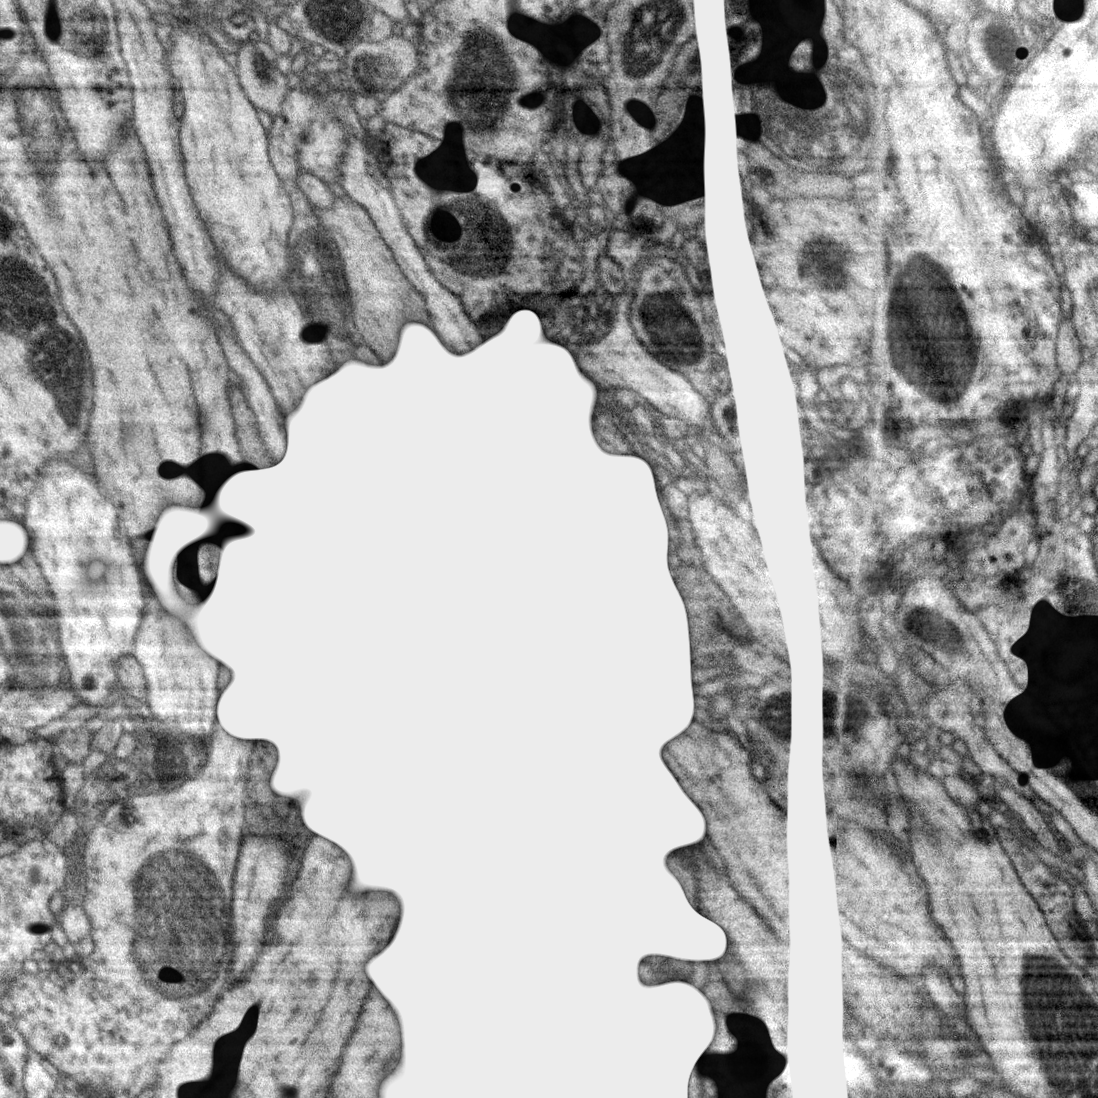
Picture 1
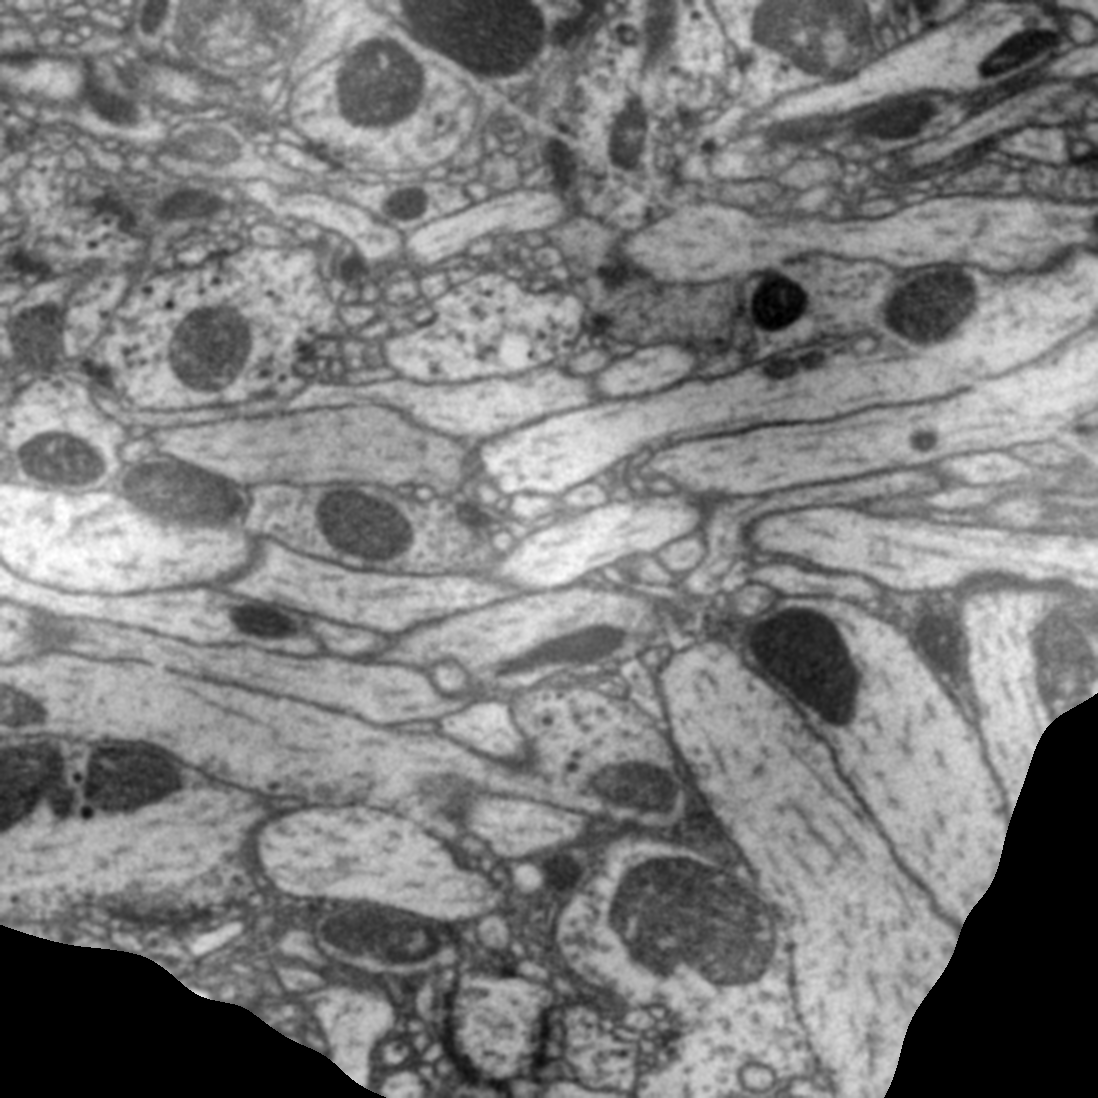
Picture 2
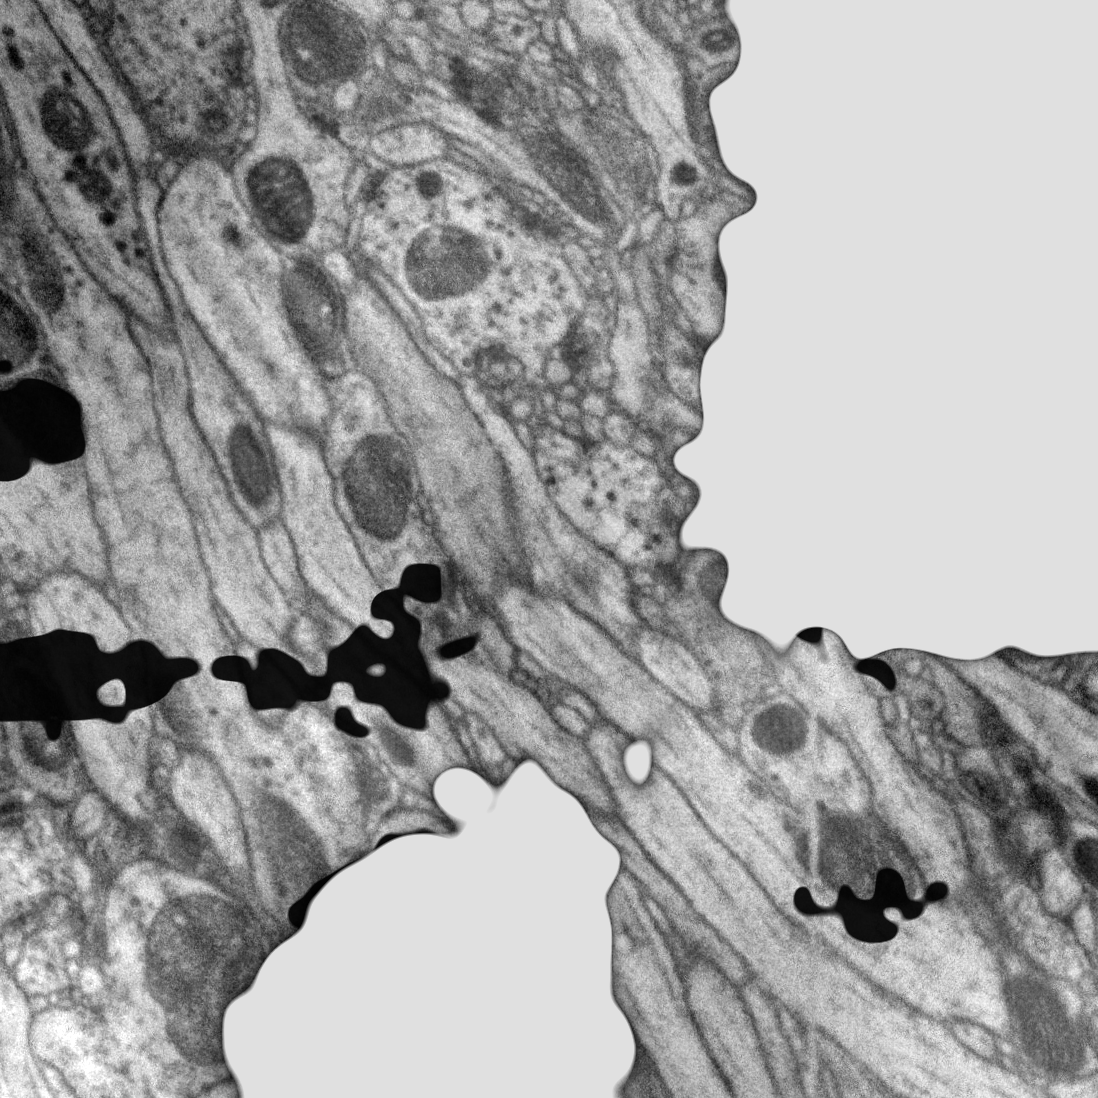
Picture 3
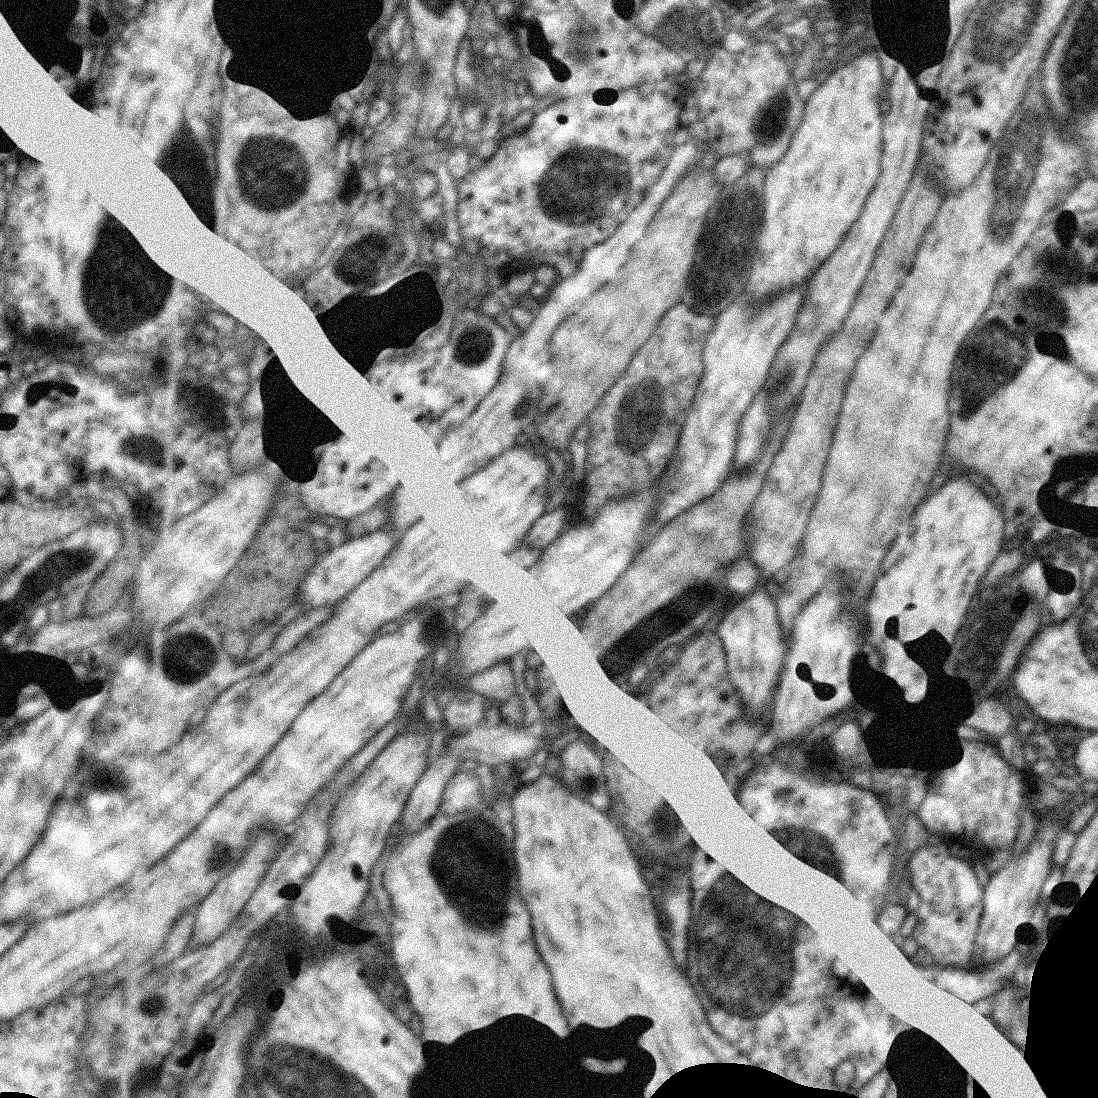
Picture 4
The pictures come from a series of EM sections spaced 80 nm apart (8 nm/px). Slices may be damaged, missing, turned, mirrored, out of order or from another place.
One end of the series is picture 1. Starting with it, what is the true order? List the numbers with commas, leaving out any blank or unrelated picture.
1, 4, 2, 3

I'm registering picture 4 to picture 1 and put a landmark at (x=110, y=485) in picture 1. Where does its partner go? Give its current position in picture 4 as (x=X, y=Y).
(x=924, y=476)

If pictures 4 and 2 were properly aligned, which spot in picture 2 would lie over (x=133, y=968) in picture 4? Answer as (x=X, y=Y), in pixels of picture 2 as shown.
(x=1057, y=434)

